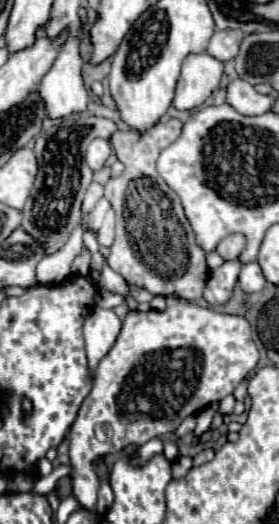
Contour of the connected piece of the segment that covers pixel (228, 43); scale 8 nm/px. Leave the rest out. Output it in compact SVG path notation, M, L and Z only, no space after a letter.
M224 29L224 31L216 31L208 43L208 53L220 61L228 61L234 59L238 55L240 43L246 35L240 33L240 29Z

